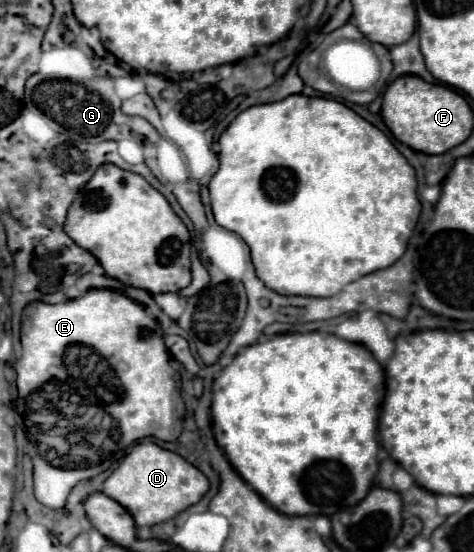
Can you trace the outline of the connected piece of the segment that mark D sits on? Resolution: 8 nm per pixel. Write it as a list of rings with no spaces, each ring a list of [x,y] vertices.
[[[140,442],[122,460],[122,464],[112,472],[112,476],[104,482],[102,492],[106,496],[114,498],[116,502],[120,502],[124,508],[128,508],[138,526],[154,526],[154,524],[160,524],[160,522],[166,522],[166,520],[174,518],[176,514],[180,514],[188,506],[196,504],[208,492],[208,478],[196,466],[192,466],[188,460],[184,460],[180,454],[164,450],[154,442]]]

